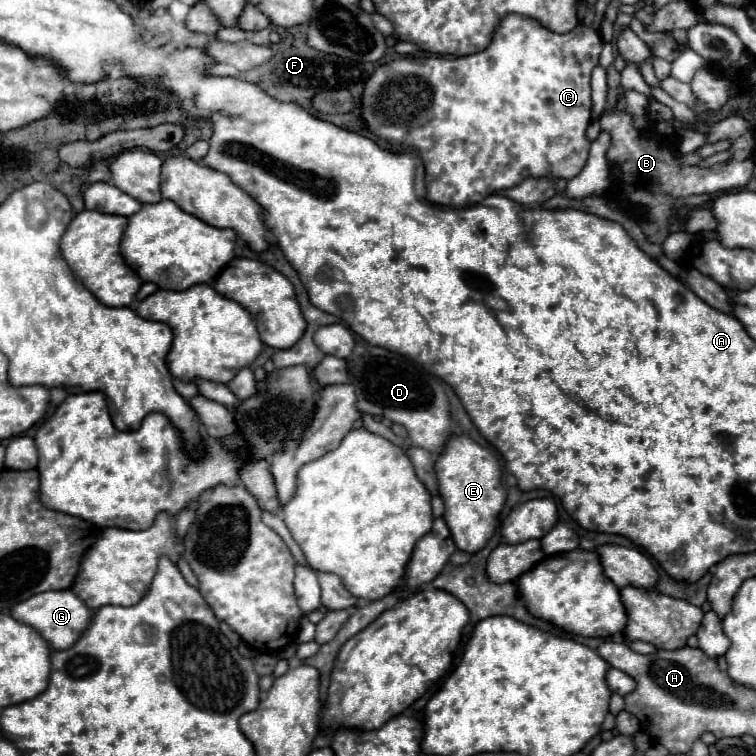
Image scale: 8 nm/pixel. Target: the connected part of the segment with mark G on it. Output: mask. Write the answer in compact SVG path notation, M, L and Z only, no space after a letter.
M64 589L64 591L46 591L44 595L32 595L32 599L18 603L10 611L10 615L14 619L20 619L20 623L28 623L32 629L36 629L42 635L42 639L50 645L50 649L60 651L60 649L68 649L80 637L80 631L88 627L88 619L92 617L92 611L70 589Z

